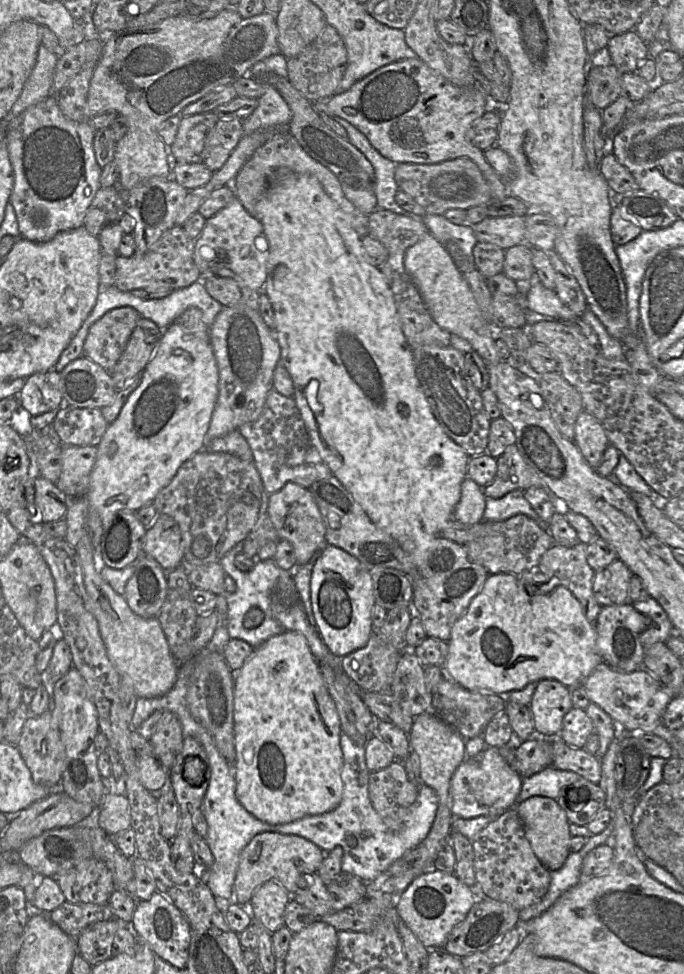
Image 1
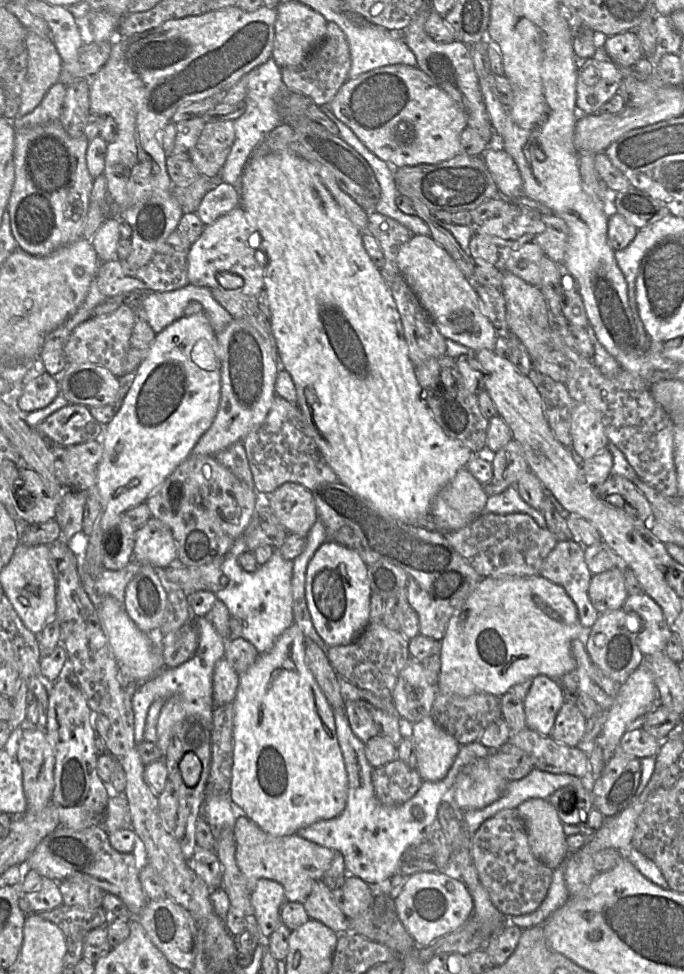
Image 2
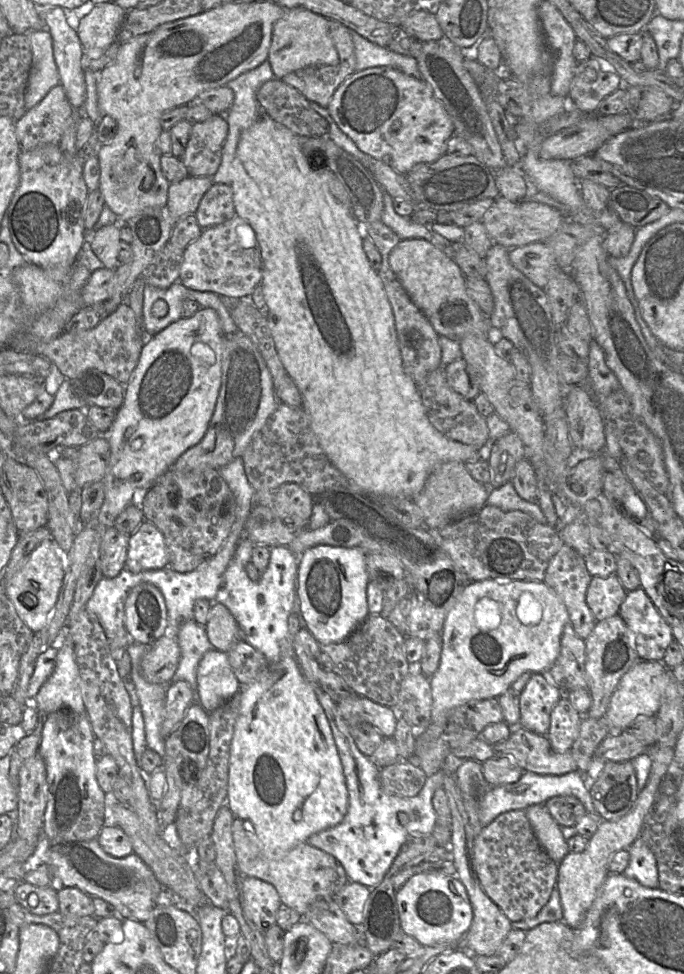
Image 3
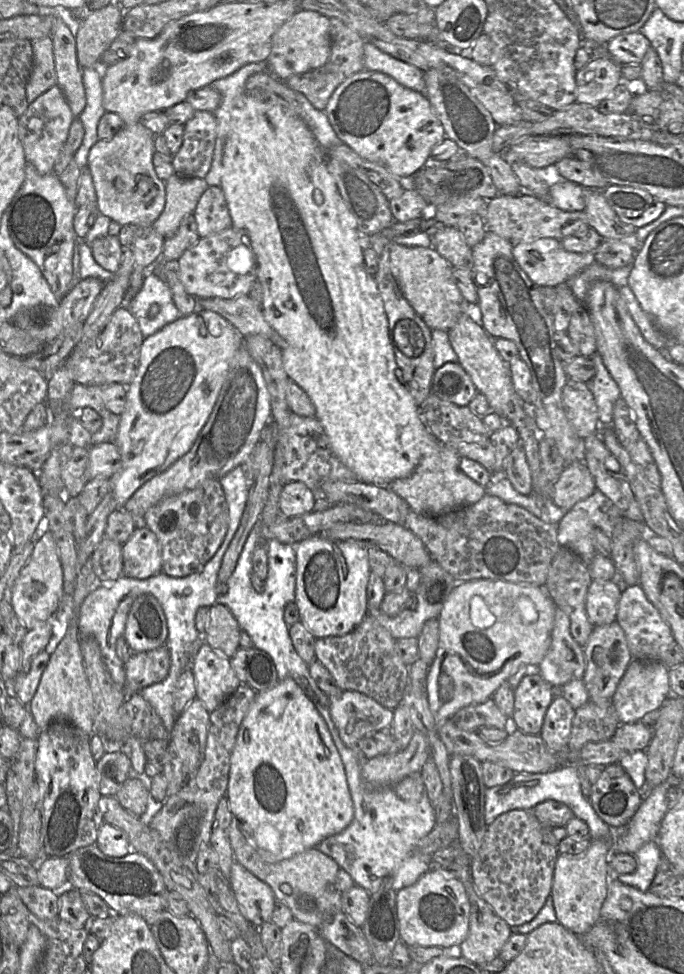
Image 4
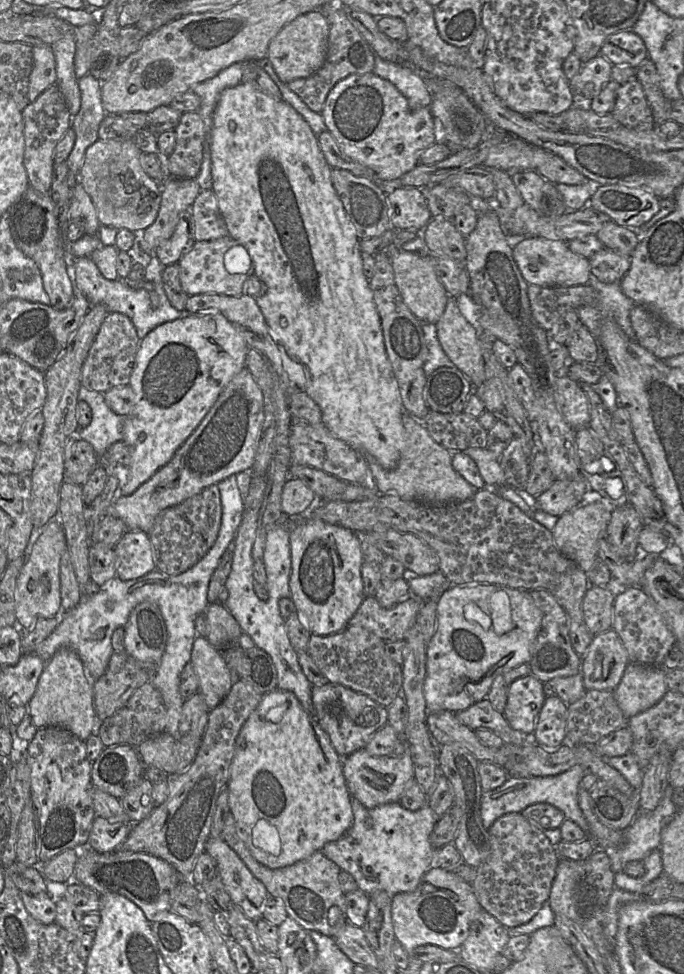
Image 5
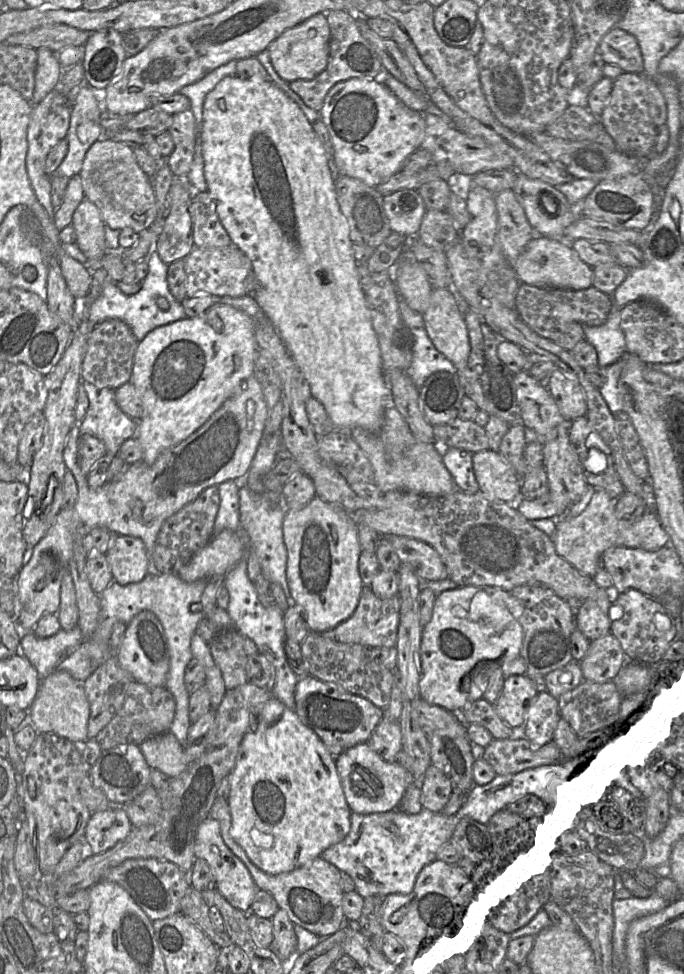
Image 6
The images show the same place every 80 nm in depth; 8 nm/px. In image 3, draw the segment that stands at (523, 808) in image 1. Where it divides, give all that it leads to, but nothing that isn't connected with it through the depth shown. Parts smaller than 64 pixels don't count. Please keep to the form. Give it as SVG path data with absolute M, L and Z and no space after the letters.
M544 804L531 805L525 809L525 813L540 846L555 863L559 864L570 852L560 825Z

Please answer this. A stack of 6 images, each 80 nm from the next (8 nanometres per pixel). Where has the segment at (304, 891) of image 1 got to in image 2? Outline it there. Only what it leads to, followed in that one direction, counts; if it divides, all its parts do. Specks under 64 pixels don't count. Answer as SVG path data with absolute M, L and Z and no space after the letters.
M322 880L315 881L311 893L302 904L310 919L323 923L337 934L351 932L348 930L348 918L337 906L332 890Z

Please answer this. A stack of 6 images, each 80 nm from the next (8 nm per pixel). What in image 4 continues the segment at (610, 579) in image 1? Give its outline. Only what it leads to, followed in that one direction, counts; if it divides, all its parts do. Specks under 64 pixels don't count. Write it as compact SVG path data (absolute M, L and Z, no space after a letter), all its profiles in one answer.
M592 579L586 594L586 611L594 627L616 620L623 585L616 580Z

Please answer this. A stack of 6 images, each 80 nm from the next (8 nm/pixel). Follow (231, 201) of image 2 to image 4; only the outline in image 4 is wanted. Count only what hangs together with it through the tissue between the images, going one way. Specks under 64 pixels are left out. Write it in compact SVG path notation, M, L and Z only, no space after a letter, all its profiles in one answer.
M209 186L202 194L192 214L200 238L221 232L232 226L225 195L220 186Z

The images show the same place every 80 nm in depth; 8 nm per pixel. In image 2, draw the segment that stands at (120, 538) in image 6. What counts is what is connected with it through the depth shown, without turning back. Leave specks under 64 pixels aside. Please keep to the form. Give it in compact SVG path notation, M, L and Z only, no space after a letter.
M150 518L136 530L132 561L161 570L177 564L176 543L165 523Z

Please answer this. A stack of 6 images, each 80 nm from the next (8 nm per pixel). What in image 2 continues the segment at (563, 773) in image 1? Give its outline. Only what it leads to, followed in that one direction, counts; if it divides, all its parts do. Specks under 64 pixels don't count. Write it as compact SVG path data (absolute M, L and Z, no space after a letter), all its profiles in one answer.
M534 769L527 776L522 779L509 781L504 794L494 803L482 809L471 809L471 812L477 812L477 816L484 816L482 823L485 819L494 817L498 812L506 809L517 808L520 804L531 798L540 798L548 800L550 796L560 788L565 786L582 786L583 781L581 778L570 774L553 774L546 771Z

